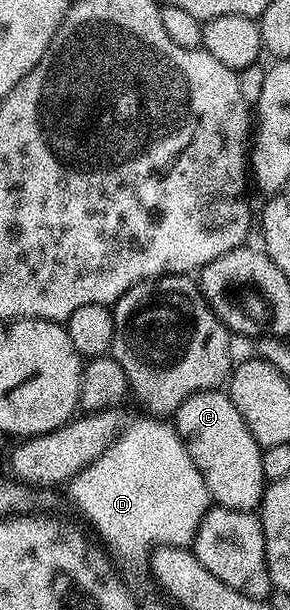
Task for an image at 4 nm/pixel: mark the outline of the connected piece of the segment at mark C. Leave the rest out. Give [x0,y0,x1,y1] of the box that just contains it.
[174,389,266,512]

